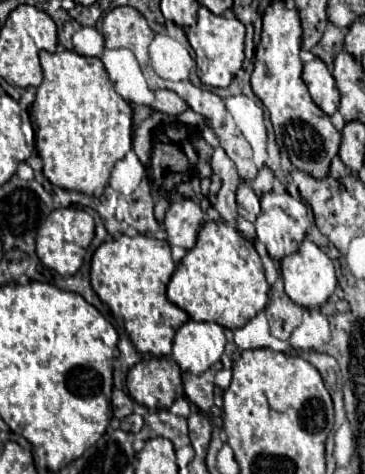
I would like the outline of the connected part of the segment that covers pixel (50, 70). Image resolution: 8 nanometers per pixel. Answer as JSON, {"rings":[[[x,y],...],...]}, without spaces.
{"rings":[[[73,50],[63,52],[41,52],[43,82],[37,88],[31,114],[37,124],[35,146],[43,160],[45,178],[63,190],[75,190],[89,196],[101,196],[109,184],[111,170],[117,160],[121,160],[133,144],[133,116],[131,106],[115,92],[113,82],[107,76],[107,70],[99,58],[79,56]]]}

